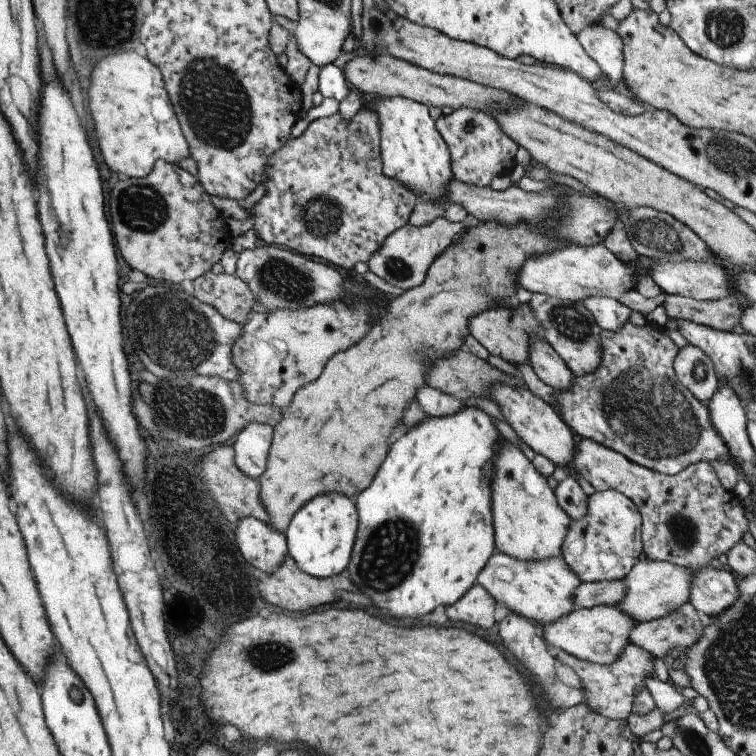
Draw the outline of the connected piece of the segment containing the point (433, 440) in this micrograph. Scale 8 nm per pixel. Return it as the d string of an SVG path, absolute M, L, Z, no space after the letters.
M465 405L452 416L418 424L392 444L370 486L354 498L359 525L348 572L352 584L366 592L380 610L388 610L396 618L420 618L437 606L450 606L472 588L490 555L496 552L490 498L492 468L484 472L484 464L492 464L490 460L494 460L503 440L495 421L481 409Z

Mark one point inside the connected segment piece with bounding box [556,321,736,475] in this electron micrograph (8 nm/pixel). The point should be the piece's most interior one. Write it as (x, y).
(633, 404)

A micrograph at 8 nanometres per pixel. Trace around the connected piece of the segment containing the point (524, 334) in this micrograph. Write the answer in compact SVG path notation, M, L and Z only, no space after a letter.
M516 303L513 308L502 308L500 306L485 310L482 314L470 318L468 330L470 330L470 335L481 342L490 354L510 362L515 367L520 366L520 364L530 364L528 362L528 352L531 352L532 348L530 336L538 336L540 340L545 340L544 328L538 322L538 318L534 316L529 303Z

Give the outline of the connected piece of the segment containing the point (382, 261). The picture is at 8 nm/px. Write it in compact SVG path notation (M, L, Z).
M445 216L436 218L428 225L416 227L407 224L392 232L382 246L367 260L369 270L390 285L408 290L420 286L428 274L430 265L440 256L455 238L464 232L462 223L450 221Z

